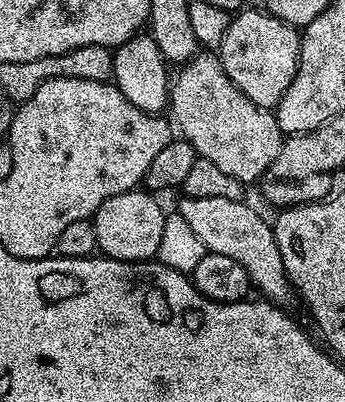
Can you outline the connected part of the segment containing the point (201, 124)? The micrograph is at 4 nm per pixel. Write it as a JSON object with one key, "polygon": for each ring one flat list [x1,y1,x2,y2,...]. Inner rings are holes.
{"polygon":[[199,53,189,63,181,64,179,71,170,85,168,111,174,114,173,126,182,130,181,138,189,141,197,158,212,161,228,177,236,177,243,185,257,184,276,161,284,142,277,114,248,101,224,73,217,54]]}

